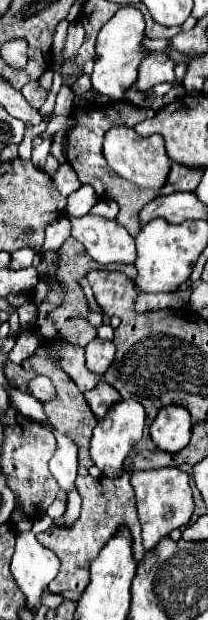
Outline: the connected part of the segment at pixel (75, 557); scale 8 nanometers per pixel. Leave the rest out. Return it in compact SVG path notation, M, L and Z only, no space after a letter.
M123 468L121 476L117 478L107 478L107 476L79 476L77 478L77 492L83 498L83 508L81 508L81 518L71 526L71 528L57 528L51 526L45 532L37 534L37 540L53 550L57 554L57 558L61 560L61 568L57 578L51 582L49 590L59 594L65 590L75 590L75 592L83 592L87 582L89 582L89 566L91 562L97 558L99 550L103 548L103 544L115 534L115 528L121 524L127 524L131 528L131 534L135 538L133 542L133 550L135 550L135 558L141 560L145 554L145 548L141 546L141 524L139 524L139 516L137 516L137 506L135 506L135 492L133 486L129 482L131 474L129 470Z

